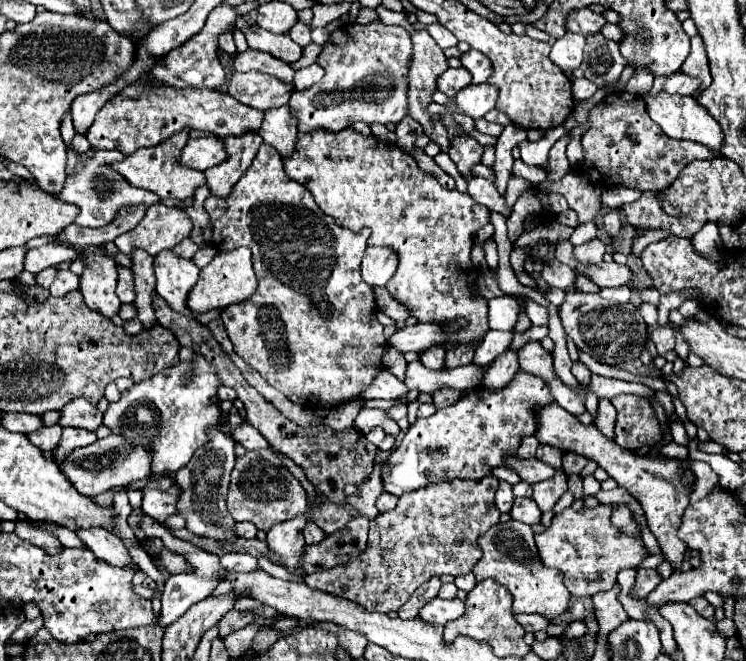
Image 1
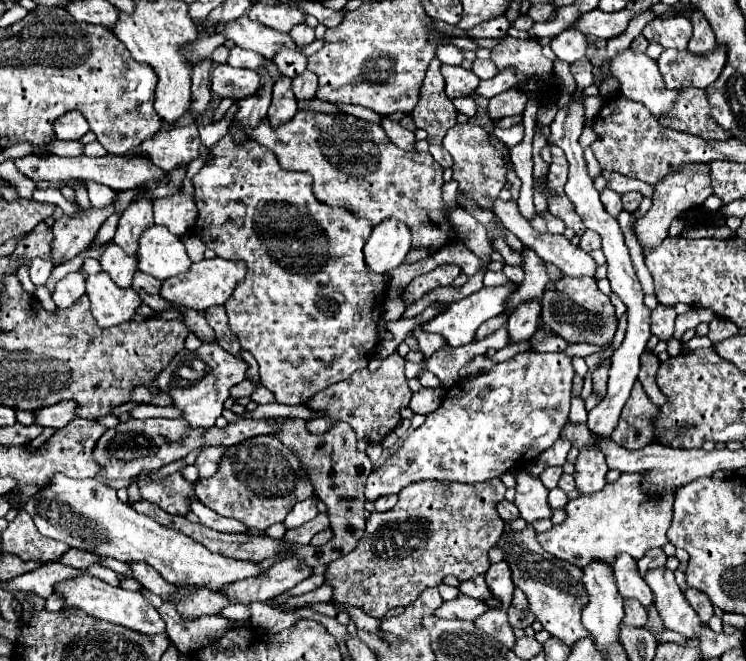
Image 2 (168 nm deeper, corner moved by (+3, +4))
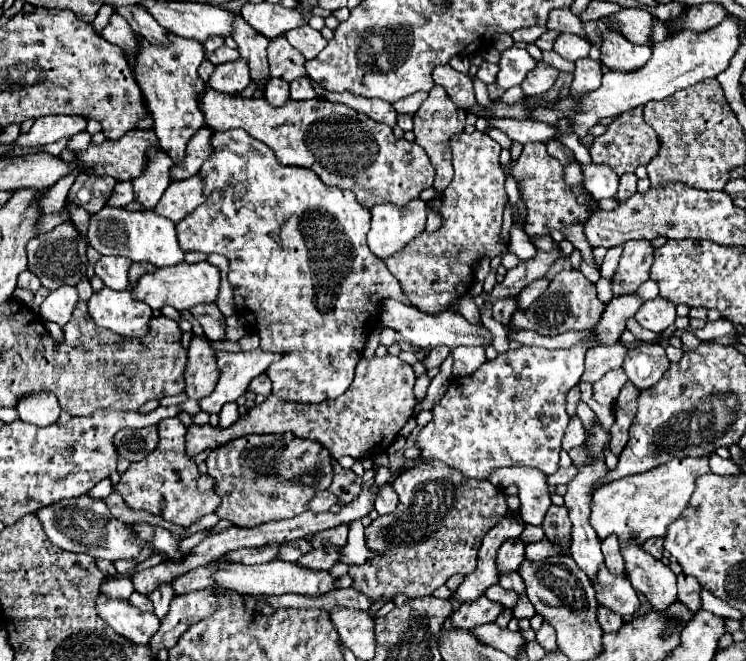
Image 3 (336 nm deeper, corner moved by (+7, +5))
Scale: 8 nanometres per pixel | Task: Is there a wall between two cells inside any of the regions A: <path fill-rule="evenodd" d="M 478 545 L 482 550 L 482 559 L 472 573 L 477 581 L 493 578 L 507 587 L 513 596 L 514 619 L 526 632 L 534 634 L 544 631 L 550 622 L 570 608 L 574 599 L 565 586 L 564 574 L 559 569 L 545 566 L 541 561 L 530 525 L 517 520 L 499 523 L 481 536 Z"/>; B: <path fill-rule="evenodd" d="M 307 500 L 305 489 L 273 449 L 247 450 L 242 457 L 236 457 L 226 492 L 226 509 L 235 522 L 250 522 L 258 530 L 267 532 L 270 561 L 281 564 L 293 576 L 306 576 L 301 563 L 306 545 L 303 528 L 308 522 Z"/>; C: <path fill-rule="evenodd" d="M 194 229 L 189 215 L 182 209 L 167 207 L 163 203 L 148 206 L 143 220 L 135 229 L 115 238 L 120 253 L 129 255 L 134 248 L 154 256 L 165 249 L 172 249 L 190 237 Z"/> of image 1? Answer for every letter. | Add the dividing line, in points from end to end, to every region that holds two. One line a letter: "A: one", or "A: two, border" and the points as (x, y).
A: two, border (513, 612), (540, 614), (549, 622)
B: two, border (305, 514), (297, 514), (283, 520), (275, 524), (268, 532)
C: one

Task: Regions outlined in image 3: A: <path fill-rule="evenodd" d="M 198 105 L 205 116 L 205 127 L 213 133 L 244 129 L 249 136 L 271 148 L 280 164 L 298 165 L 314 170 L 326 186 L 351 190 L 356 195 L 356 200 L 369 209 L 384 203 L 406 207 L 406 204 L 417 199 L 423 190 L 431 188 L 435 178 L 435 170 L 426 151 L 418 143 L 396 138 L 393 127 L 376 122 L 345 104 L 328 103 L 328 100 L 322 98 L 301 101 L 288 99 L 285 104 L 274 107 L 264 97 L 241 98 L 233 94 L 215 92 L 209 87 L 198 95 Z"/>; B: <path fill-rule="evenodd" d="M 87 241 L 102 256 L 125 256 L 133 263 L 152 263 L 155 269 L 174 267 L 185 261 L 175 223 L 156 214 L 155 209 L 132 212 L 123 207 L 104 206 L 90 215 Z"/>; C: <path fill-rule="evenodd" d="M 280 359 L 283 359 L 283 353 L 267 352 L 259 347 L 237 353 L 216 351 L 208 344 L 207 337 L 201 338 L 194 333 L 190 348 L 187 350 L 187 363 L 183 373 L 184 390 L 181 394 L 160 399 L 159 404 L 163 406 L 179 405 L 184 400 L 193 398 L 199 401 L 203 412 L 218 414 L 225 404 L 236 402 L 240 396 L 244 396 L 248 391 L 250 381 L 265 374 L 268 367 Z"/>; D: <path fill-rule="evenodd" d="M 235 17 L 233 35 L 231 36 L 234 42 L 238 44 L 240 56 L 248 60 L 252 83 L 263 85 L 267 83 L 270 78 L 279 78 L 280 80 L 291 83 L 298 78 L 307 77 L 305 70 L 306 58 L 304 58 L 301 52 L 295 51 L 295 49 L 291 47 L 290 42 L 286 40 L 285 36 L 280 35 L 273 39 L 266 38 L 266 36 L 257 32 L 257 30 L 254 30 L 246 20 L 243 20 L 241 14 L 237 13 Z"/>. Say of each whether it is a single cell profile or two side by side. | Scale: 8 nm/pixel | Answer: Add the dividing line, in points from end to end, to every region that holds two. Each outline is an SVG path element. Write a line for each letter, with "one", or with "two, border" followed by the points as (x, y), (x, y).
A: one
B: one
C: two, border (217, 351), (215, 358), (220, 370), (218, 380), (210, 393), (198, 400)
D: two, border (269, 39), (266, 48), (266, 61), (271, 77)

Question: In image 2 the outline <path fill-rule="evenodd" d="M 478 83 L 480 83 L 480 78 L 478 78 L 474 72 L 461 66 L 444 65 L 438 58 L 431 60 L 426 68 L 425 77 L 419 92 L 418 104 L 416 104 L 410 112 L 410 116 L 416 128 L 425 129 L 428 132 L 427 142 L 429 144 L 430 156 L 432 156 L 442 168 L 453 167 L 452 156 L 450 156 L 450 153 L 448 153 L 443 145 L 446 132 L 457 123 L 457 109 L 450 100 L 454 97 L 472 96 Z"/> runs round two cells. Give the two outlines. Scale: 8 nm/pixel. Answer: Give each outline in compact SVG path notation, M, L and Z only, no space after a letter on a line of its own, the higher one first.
M438 58L431 60L428 64L420 88L418 104L416 104L410 112L410 116L416 128L425 129L428 132L427 142L429 144L430 156L432 156L442 168L451 168L453 167L452 156L450 156L450 153L445 149L443 139L444 136L446 136L446 132L457 123L457 109L453 103L451 103L451 99L446 96L444 77L441 73L442 65L443 63L441 63Z
M443 64L441 73L444 77L445 93L449 99L472 96L478 83L480 83L480 78L474 72L461 66Z

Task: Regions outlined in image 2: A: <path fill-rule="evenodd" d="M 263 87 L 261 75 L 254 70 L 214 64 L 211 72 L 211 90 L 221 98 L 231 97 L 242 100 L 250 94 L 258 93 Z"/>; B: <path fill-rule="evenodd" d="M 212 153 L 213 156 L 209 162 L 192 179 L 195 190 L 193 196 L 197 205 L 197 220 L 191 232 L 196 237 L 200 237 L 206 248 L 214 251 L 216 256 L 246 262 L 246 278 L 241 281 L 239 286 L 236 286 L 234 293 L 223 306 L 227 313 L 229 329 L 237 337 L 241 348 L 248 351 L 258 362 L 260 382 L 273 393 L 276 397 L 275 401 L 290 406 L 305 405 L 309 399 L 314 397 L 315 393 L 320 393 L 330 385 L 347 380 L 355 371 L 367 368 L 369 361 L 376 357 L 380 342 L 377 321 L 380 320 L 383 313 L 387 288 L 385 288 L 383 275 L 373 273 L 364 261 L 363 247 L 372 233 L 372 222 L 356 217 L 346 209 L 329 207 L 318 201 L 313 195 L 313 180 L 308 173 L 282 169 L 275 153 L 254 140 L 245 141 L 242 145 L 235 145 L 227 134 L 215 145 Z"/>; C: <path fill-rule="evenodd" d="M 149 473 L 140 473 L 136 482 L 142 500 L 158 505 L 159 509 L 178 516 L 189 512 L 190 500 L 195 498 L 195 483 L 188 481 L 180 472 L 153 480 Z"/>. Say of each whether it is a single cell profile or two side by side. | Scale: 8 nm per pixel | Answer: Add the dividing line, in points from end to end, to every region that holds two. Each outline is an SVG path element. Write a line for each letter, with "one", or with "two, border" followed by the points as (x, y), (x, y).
A: one
B: one
C: one

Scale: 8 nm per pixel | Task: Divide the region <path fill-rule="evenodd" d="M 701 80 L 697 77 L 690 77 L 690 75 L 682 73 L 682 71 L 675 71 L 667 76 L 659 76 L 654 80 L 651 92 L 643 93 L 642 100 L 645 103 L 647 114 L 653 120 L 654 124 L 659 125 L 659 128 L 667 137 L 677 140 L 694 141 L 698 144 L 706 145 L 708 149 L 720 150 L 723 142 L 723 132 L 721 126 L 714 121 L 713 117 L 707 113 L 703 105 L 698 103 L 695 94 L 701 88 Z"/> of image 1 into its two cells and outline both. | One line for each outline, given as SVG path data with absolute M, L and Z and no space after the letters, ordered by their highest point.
M675 71L667 76L659 76L654 80L651 94L656 94L665 91L670 94L691 95L694 96L701 88L701 80L697 77Z
M663 91L656 94L651 94L651 92L643 93L641 98L645 103L647 114L654 124L659 125L659 128L667 137L694 141L698 144L706 145L708 149L718 151L721 149L724 136L723 132L721 132L721 126L707 113L703 105L698 103L695 95L684 96Z

